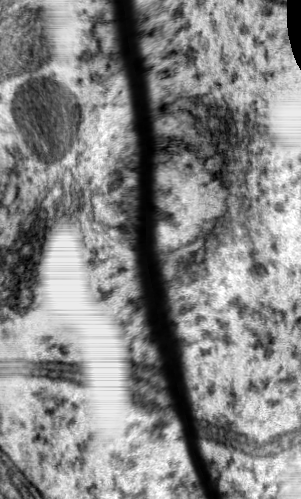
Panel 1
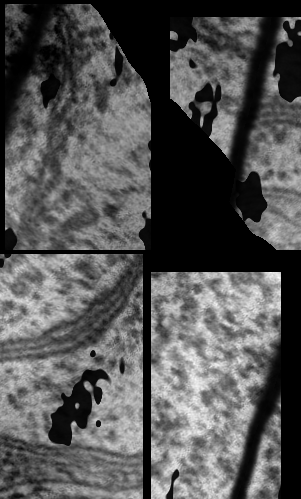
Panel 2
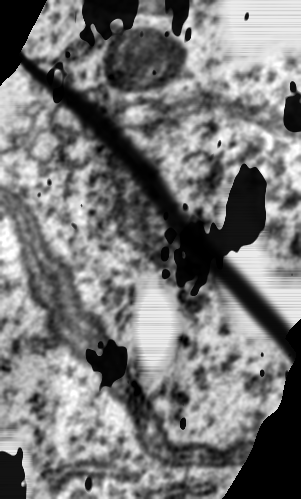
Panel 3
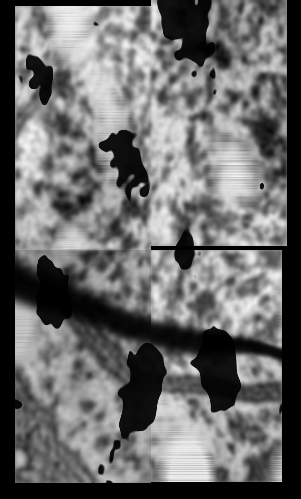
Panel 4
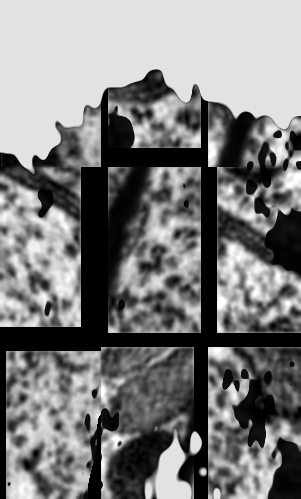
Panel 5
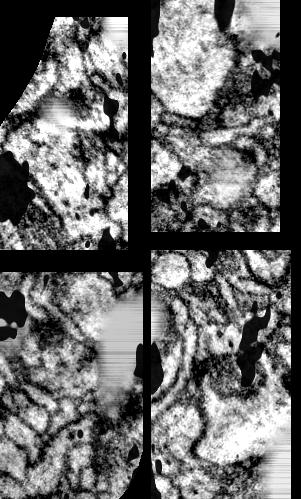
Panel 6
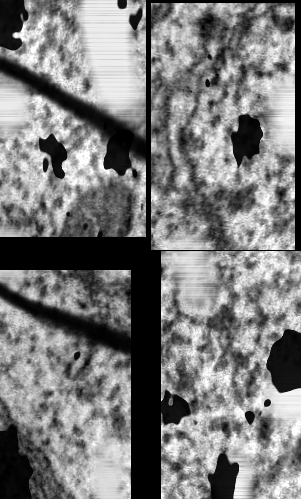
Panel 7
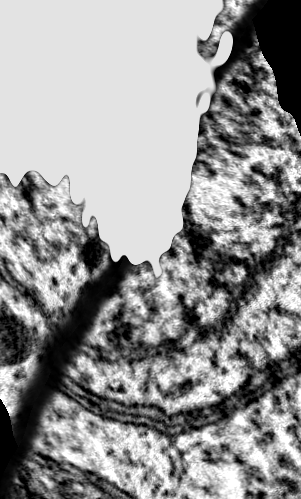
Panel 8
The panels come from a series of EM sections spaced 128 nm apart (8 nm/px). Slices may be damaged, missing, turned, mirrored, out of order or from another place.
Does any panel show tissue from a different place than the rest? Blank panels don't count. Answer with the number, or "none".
6

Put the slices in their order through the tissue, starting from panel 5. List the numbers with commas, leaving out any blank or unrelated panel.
5, 1, 3, 7, 2, 8, 4

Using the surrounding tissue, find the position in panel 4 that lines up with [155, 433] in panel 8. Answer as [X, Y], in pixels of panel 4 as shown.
[116, 365]

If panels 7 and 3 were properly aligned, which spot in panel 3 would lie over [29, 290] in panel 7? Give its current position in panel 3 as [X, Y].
[57, 236]

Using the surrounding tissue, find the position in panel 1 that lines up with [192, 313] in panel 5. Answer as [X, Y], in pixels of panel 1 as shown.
[211, 158]

